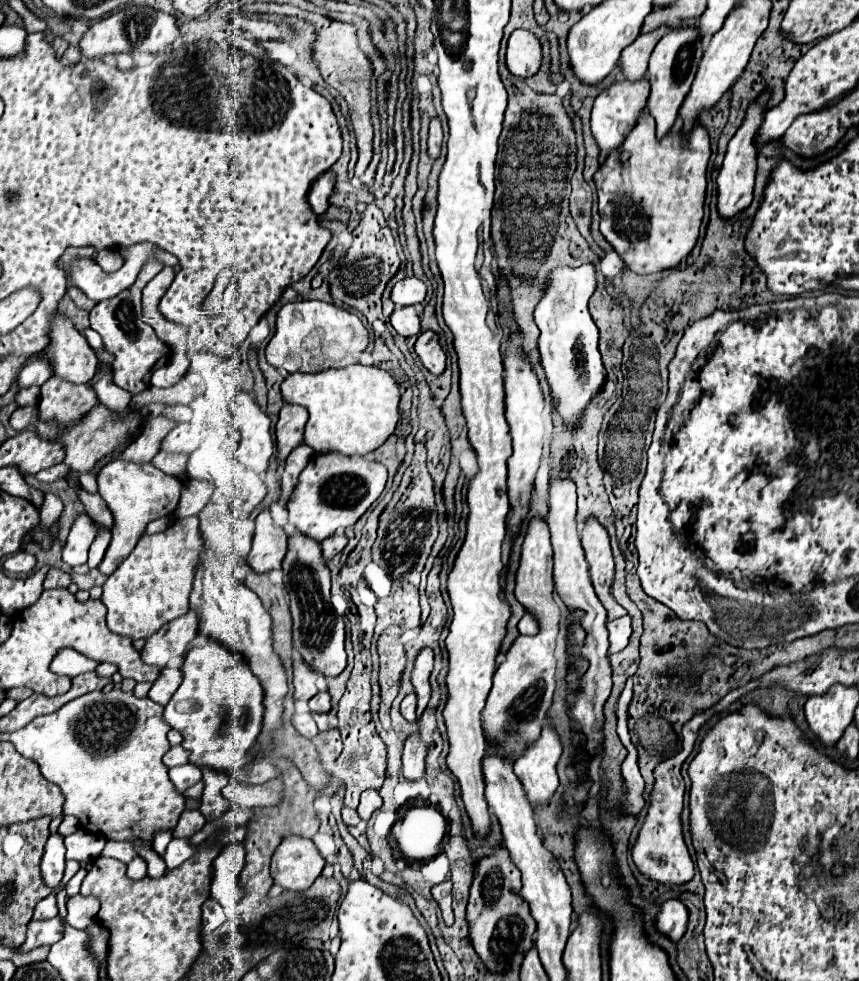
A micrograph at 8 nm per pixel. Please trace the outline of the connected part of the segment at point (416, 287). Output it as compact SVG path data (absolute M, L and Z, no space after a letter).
M416 276L404 278L404 280L396 282L392 288L392 300L394 300L396 308L418 304L424 298L426 298L426 284L422 280L418 280Z

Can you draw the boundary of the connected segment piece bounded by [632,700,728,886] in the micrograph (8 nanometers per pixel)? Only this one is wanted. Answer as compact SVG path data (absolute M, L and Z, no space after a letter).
M718 702L714 708L708 708L704 712L698 712L692 720L688 720L682 728L682 750L666 760L662 760L654 768L654 788L650 792L648 800L648 812L646 820L638 832L638 838L632 846L632 860L640 874L644 874L648 880L662 884L662 886L682 886L692 880L694 876L694 864L688 854L688 848L682 838L682 824L680 824L680 812L682 812L682 798L684 798L684 780L680 774L680 768L688 754L692 752L692 746L696 742L696 734L700 726L704 726L716 712L728 708L726 702Z

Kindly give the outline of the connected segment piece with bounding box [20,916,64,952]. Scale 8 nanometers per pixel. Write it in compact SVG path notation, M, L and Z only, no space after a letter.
M60 916L46 920L46 922L30 922L26 942L20 946L20 950L28 952L28 950L44 946L44 944L54 944L56 940L60 940L62 934L64 934L64 926L62 926Z

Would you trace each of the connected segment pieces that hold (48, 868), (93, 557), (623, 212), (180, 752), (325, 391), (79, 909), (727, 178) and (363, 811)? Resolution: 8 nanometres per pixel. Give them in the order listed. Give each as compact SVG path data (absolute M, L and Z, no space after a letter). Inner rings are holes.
M54 832L50 834L46 848L44 848L44 856L42 856L42 878L44 884L50 886L52 890L60 884L62 876L64 876L64 836Z
M101 527L98 536L90 547L90 559L87 564L90 569L97 568L102 562L105 552L109 546L112 535L111 530L106 527Z
M644 110L640 114L640 120L636 122L636 128L632 128L632 132L626 136L624 146L620 146L616 152L610 152L610 156L604 158L604 164L596 170L596 176L594 176L596 190L598 190L598 208L600 208L600 218L602 218L600 220L600 232L612 244L612 248L620 254L626 268L630 268L636 274L652 274L652 272L662 272L662 270L668 270L668 268L676 268L678 262L690 254L690 250L694 248L694 244L698 240L698 228L700 228L700 222L702 222L702 208L704 208L704 196L706 196L706 168L708 168L708 160L710 160L710 136L708 136L706 128L696 124L690 130L688 136L682 134L682 130L676 130L676 132L668 132L662 140L658 140L654 132L656 132L656 124L652 120L652 116ZM622 152L628 154L626 162L620 160Z
M178 744L178 746L172 746L166 754L164 754L164 764L168 768L172 766L180 766L180 764L186 764L188 762L188 752Z
M346 366L346 368L330 368L318 374L290 374L282 382L282 396L286 402L300 404L308 410L310 418L306 422L304 442L314 448L314 452L340 452L340 454L368 454L380 448L396 430L398 426L398 404L400 404L400 388L396 380L382 368L376 366Z
M76 894L68 900L68 916L66 922L72 928L88 928L90 924L96 922L96 912L100 910L100 900L94 896L82 896Z
M762 94L756 102L752 102L752 106L748 108L748 114L744 118L742 128L734 134L734 138L728 144L728 152L718 176L718 214L720 218L728 220L734 218L736 214L740 214L742 210L746 210L752 204L752 188L754 188L754 174L756 174L756 144L754 144L754 134L758 130L758 126L764 120L764 112L766 112L766 102L768 96Z
M366 790L362 796L360 796L360 806L358 806L358 814L362 820L370 820L372 812L378 810L382 806L382 798L376 790Z

